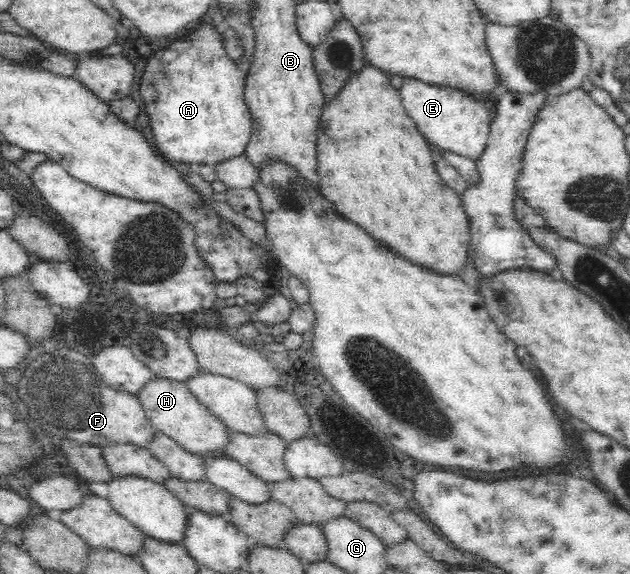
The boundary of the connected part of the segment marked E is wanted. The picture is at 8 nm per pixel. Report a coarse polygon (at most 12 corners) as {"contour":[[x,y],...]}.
{"contour":[[402,78],[405,112],[441,152],[483,156],[495,106]]}

